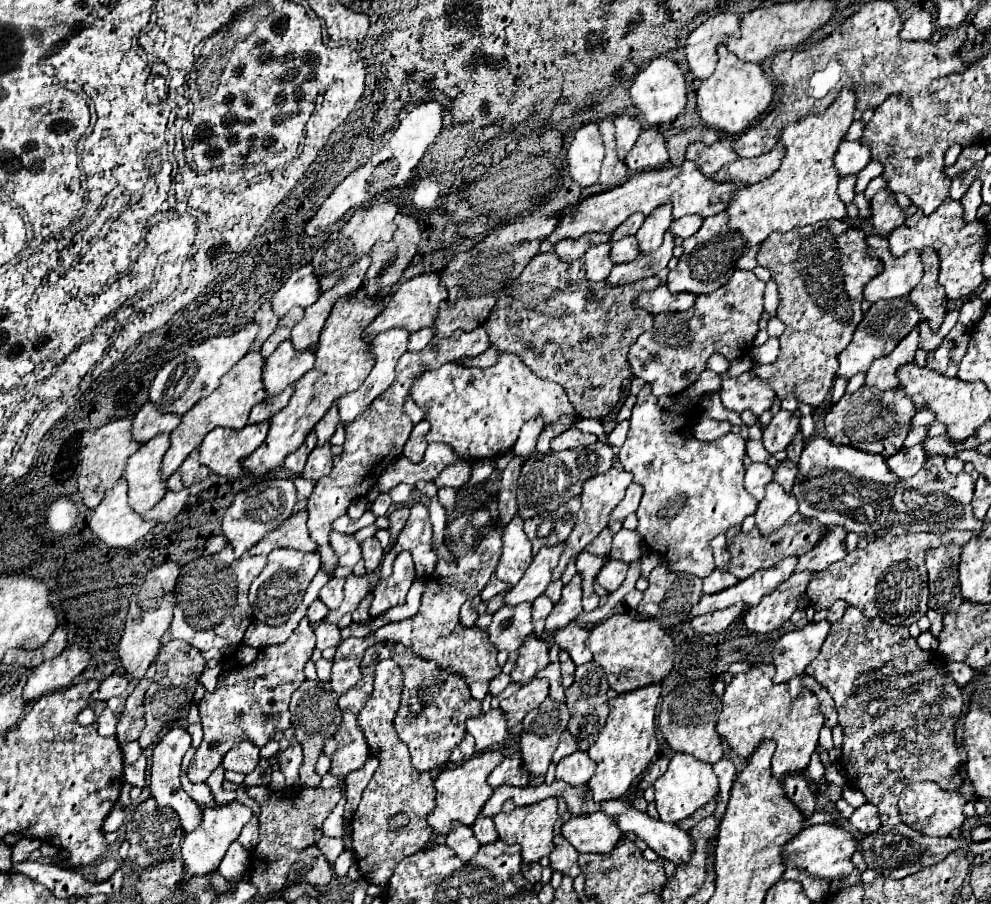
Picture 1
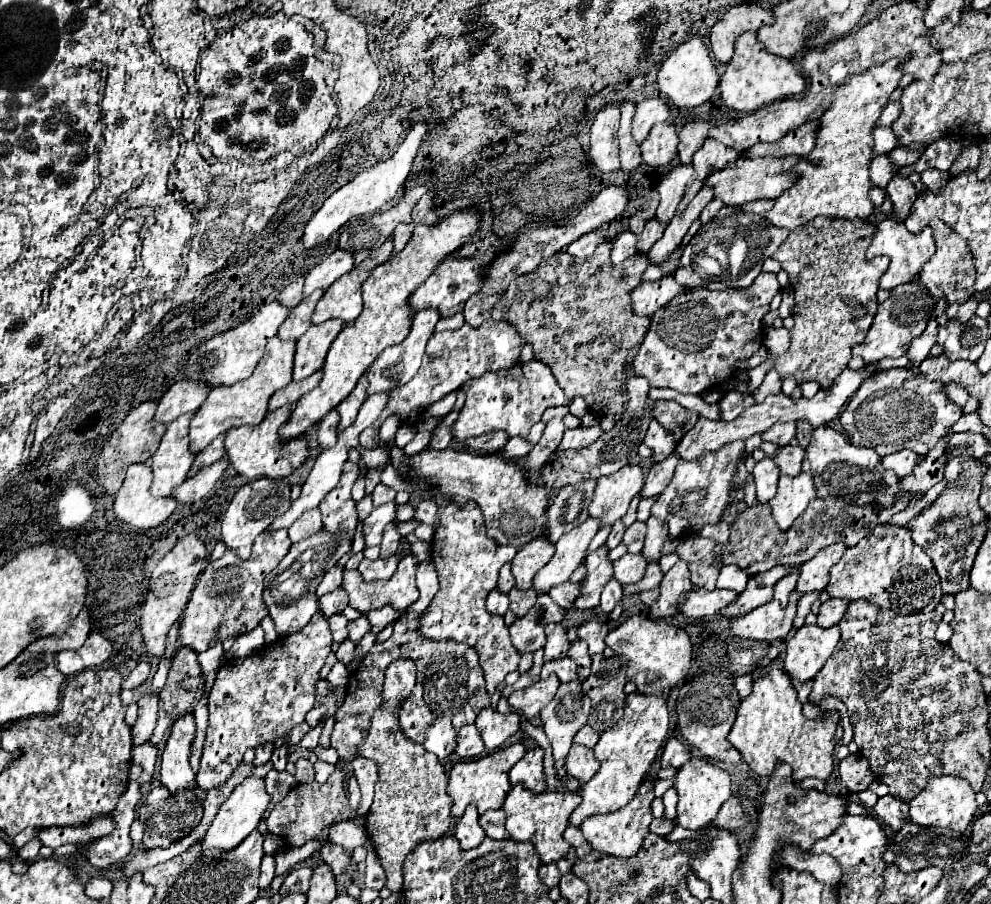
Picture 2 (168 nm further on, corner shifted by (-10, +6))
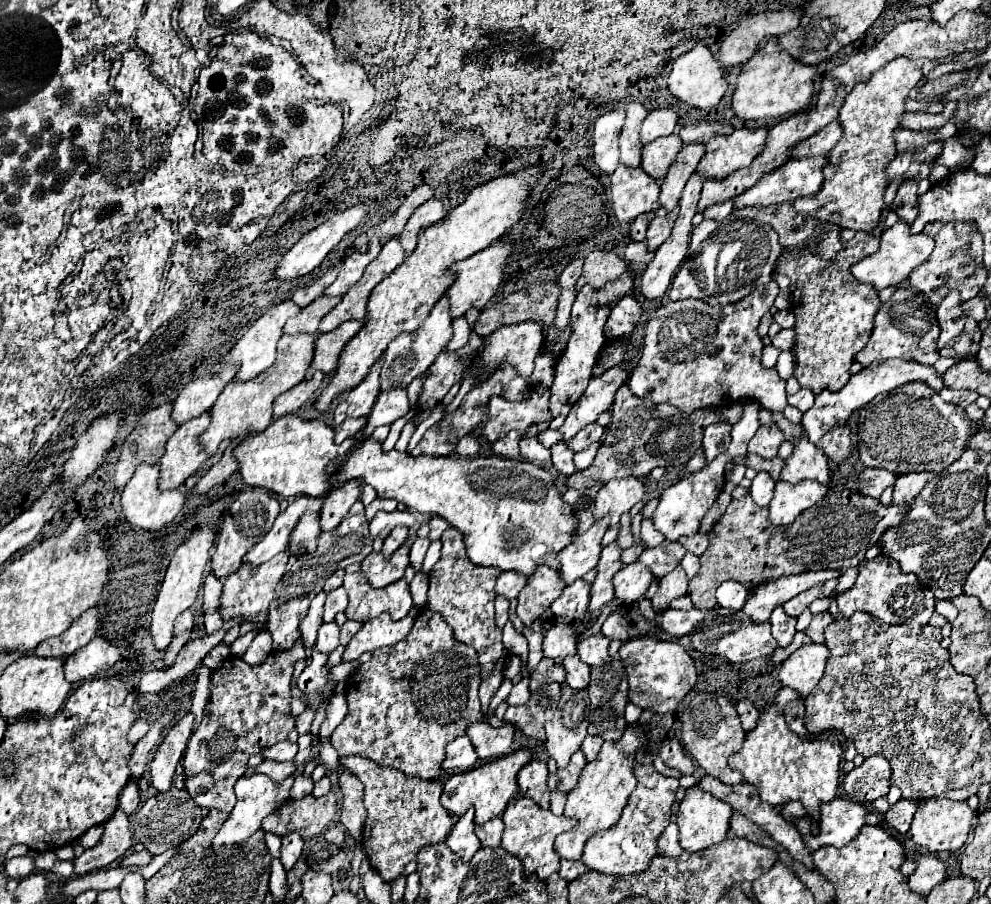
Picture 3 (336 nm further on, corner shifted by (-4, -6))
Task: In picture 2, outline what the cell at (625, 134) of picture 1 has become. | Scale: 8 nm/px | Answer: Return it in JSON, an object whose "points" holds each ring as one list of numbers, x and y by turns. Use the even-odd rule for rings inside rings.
{"points":[[652,98,652,100,642,100,636,104,636,112,632,118,632,136,634,140,642,142,650,128,658,122,666,122,670,118,670,108,666,100,662,98]]}

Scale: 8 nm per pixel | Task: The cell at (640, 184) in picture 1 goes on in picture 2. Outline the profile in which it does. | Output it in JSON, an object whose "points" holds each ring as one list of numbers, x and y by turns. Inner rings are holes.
{"points":[[738,158,736,162,732,162,730,166,724,166,722,170,712,170,706,176,706,182,702,182,702,186,710,186,714,190,714,198,722,198,724,206,742,206,748,204,752,200,760,200,760,198,776,198,780,192,784,192,786,188,790,188,794,184,796,174,792,172,792,168,796,166,798,158,756,158,756,160,748,160,748,158]]}

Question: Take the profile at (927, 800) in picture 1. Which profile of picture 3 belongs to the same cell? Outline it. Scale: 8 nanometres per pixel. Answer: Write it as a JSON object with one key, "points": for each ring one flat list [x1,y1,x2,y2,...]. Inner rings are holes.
{"points":[[930,798,918,804,918,812,914,816,912,822,912,840,914,844,926,848,928,852,936,854,936,852,956,852,966,844,968,832,972,828,972,818,974,812,970,810,970,806,966,802,958,802,958,800,948,800,948,798]]}

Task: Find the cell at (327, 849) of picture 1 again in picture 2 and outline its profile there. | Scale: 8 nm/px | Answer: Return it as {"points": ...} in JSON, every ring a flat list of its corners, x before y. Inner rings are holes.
{"points":[[336,822,330,826,330,834,328,834,330,842,340,844,348,854,354,852,354,848,362,846,366,842,366,830,354,822]]}

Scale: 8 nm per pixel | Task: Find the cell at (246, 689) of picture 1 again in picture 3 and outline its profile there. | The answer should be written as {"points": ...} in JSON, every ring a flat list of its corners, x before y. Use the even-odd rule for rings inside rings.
{"points":[[302,640,290,650,270,652,258,666,228,656,224,664,212,672,210,702,206,704,202,722,188,740,182,758,186,790,198,806,230,812,236,804,234,782,246,772,248,758,288,738,294,728,294,718,290,716,290,678,294,662,300,658,306,658]]}

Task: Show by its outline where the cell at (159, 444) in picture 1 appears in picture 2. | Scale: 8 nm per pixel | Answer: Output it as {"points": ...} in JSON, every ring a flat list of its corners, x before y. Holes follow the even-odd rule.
{"points":[[182,414,166,426,166,434,160,448,152,456,152,486,150,494,170,496,184,480,194,462,194,454,188,448,188,424,192,414]]}

